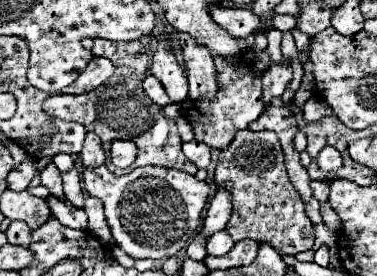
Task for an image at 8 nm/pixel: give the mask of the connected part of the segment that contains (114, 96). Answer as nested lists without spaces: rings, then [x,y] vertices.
[[[95,39],[91,53],[113,61],[115,73],[111,75],[111,79],[83,95],[51,95],[43,103],[43,111],[61,121],[77,121],[87,131],[97,133],[107,157],[109,157],[109,147],[111,147],[113,139],[129,139],[129,141],[137,143],[139,155],[131,167],[121,169],[111,165],[109,161],[105,163],[107,169],[115,175],[125,175],[143,165],[161,165],[167,169],[173,167],[173,169],[181,169],[185,173],[195,175],[197,173],[195,165],[191,161],[187,161],[181,151],[181,139],[179,139],[175,121],[167,119],[163,115],[163,109],[159,105],[147,101],[147,95],[143,93],[141,83],[147,75],[147,65],[149,65],[149,55],[147,55],[143,43],[141,41],[127,43],[127,41]]]

